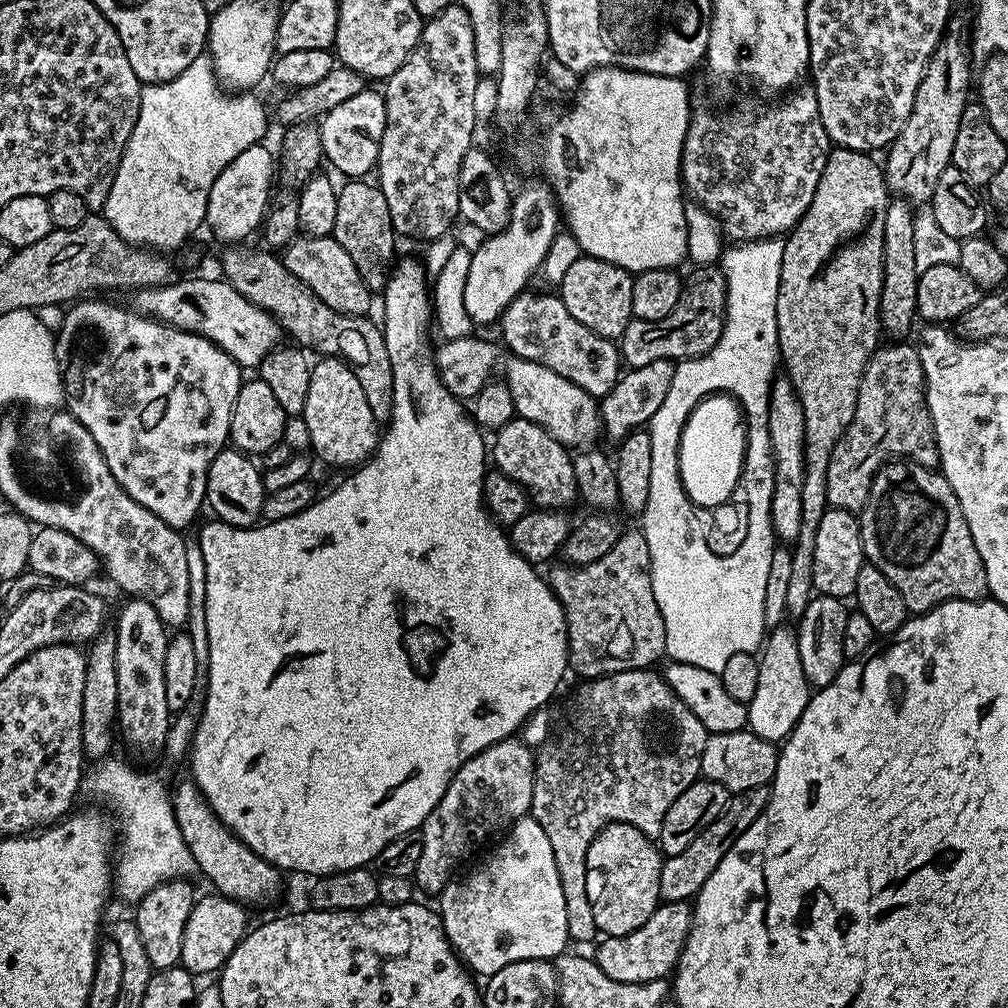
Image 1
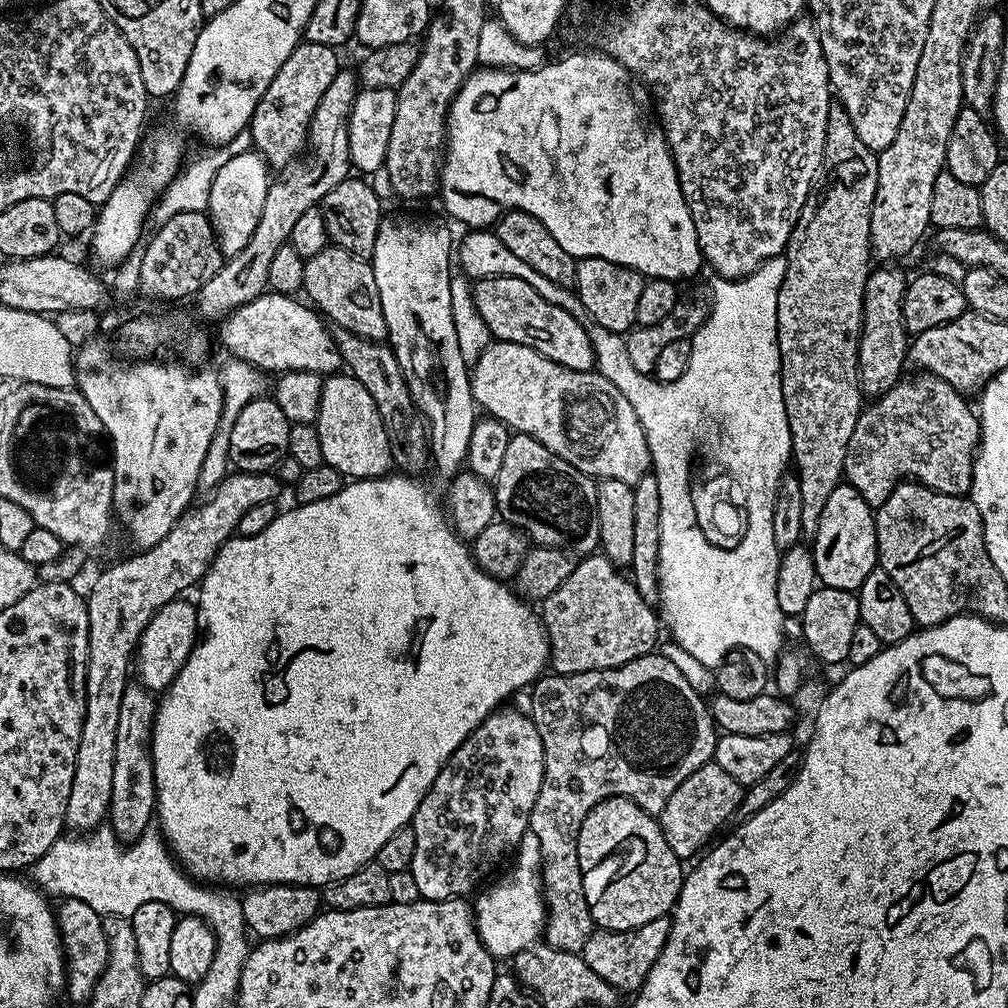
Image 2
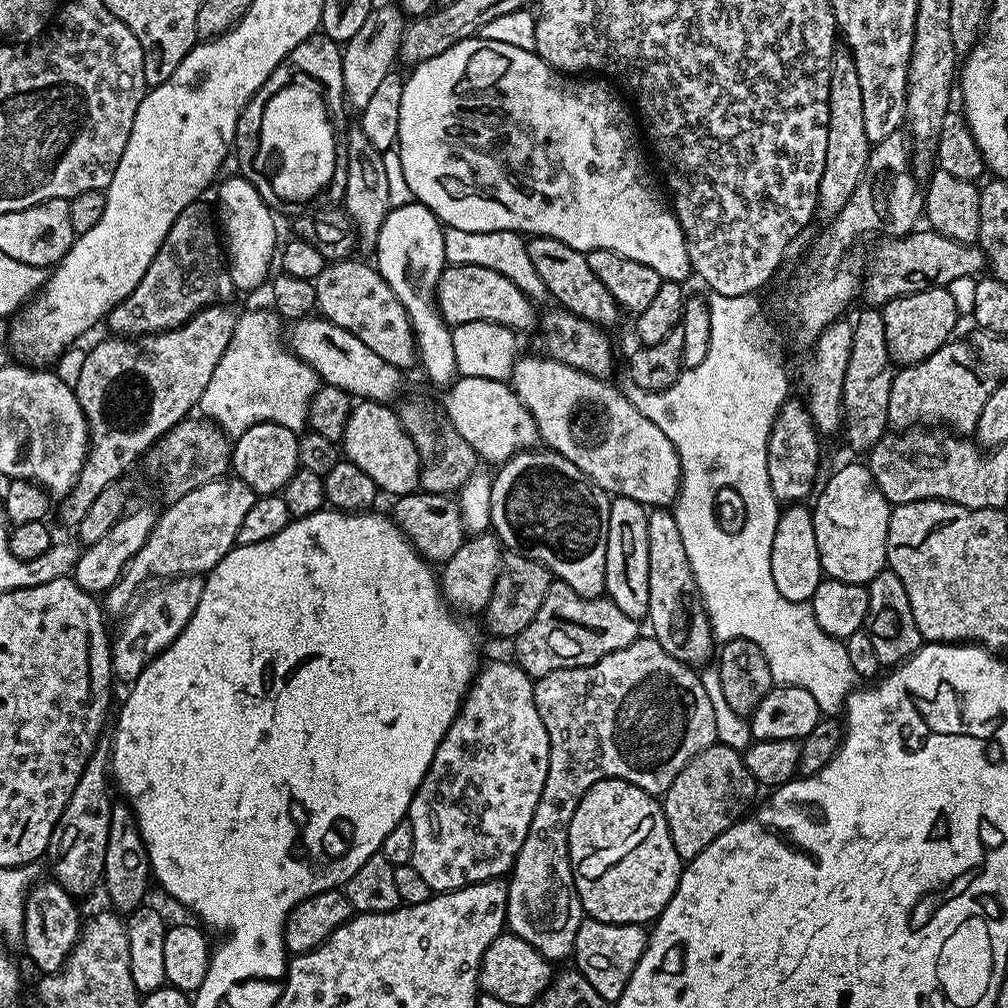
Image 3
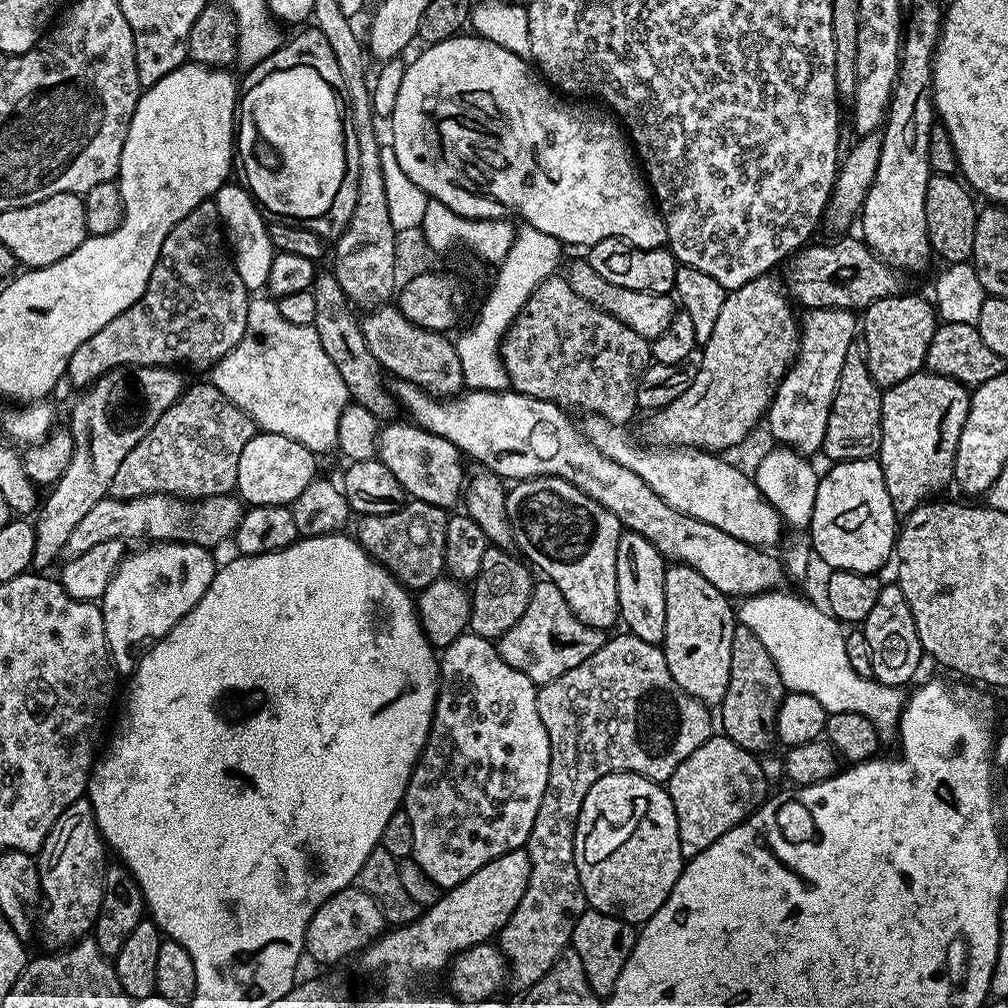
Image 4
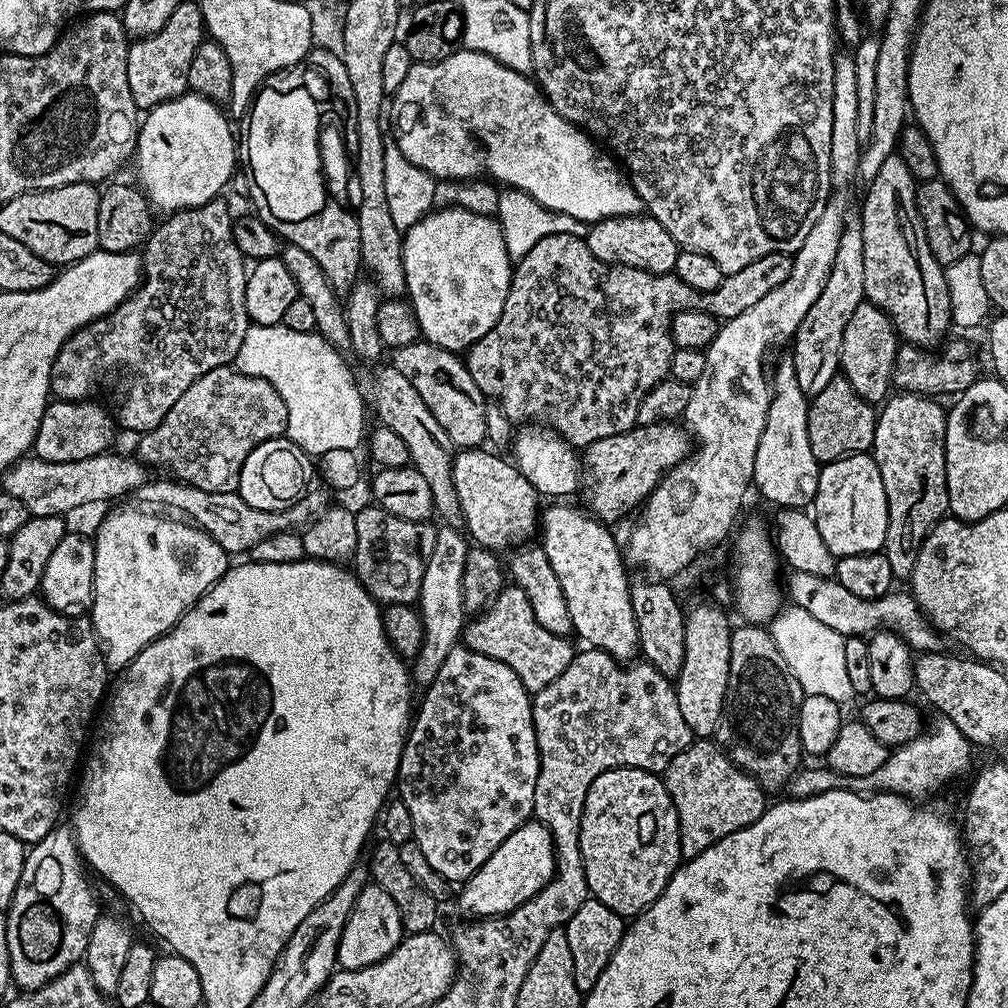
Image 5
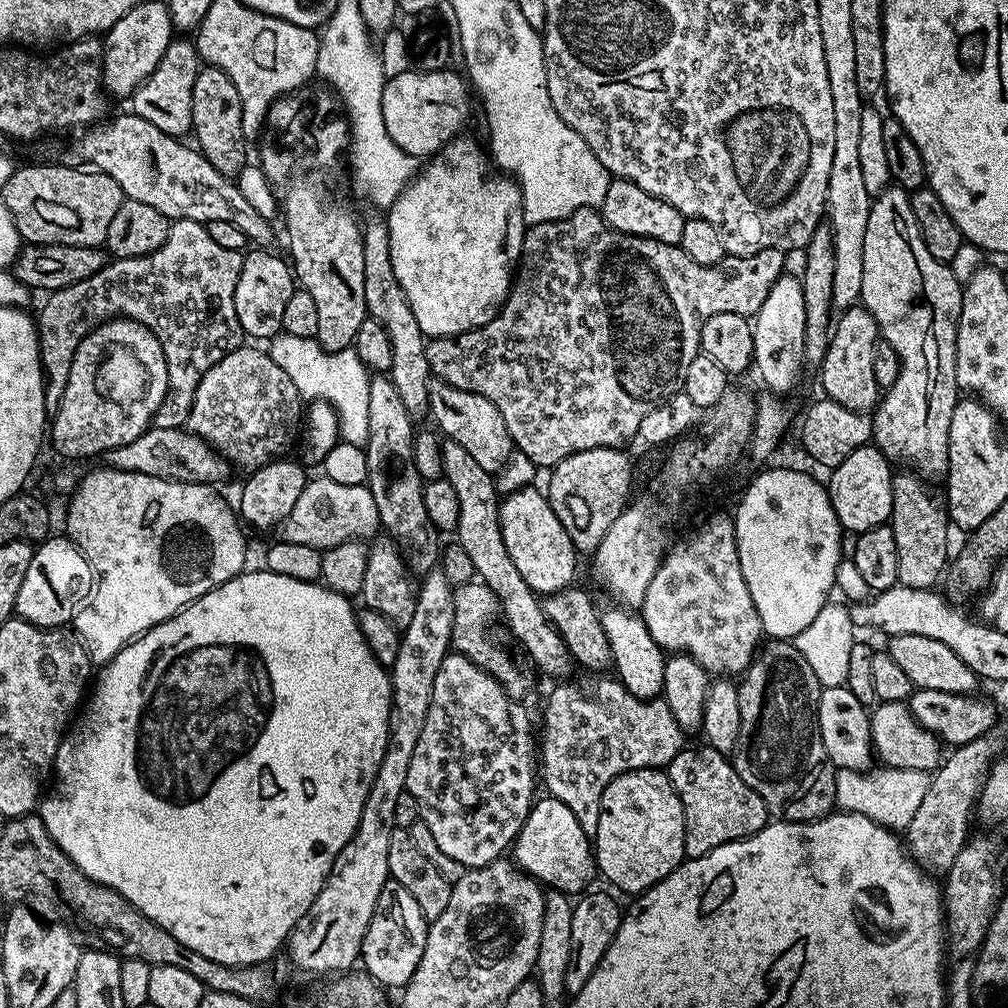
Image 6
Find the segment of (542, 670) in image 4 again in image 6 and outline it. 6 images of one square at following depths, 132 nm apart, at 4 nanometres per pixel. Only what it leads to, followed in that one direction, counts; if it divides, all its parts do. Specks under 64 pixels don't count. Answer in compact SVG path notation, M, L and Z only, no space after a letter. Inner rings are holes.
M473 578L470 583L463 584L452 590L454 600L454 626L452 630L452 648L460 652L478 670L486 670L502 690L511 700L527 701L528 691L531 690L532 684L528 681L528 676L508 657L508 652L500 644L492 641L492 636L488 633L488 624L492 624L501 615L500 603L496 601L496 596L479 579Z

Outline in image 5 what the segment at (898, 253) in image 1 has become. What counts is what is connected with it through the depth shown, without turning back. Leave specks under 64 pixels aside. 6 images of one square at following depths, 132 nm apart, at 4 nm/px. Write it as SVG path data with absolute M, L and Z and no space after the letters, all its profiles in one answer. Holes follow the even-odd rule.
M837 374L833 380L826 382L826 390L822 390L818 395L811 397L808 406L810 450L814 450L816 461L823 466L847 456L862 456L871 453L877 415L877 409L860 397L858 390L854 390L854 386L844 375Z

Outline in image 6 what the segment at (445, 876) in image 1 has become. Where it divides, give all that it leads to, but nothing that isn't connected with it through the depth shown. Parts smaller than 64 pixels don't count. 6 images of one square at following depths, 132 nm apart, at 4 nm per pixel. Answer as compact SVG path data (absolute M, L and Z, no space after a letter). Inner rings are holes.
M455 650L449 651L446 658L442 658L442 666L438 666L438 674L434 678L434 694L430 694L430 710L426 710L426 722L422 725L422 738L418 738L418 746L414 750L414 754L410 758L410 770L406 773L406 791L414 794L414 802L418 802L418 810L420 811L420 819L426 822L426 826L430 826L430 834L434 834L434 842L438 842L438 850L442 850L442 854L454 858L454 862L462 862L462 866L467 870L470 868L481 868L490 862L501 859L505 855L504 852L513 847L516 835L522 830L522 826L528 817L528 811L532 809L534 803L534 795L536 784L538 788L538 760L534 755L534 732L532 736L532 720L528 717L528 712L524 709L525 705L519 700L511 700L506 694L506 690L502 690L502 686L498 686L498 682L494 682L494 678L490 678L490 674L486 674L486 670L478 670L478 666L474 666L474 662L470 662L470 658L466 658L460 652Z

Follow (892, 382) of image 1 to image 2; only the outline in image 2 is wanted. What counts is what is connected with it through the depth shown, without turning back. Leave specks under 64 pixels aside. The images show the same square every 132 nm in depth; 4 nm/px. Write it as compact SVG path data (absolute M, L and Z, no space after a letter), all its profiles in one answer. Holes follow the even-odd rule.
M928 372L912 375L916 376L901 378L889 392L861 411L854 434L850 434L850 446L846 446L844 480L866 498L873 510L880 508L901 482L925 484L930 490L951 496L964 496L972 486L972 461L980 442L979 415L950 382Z

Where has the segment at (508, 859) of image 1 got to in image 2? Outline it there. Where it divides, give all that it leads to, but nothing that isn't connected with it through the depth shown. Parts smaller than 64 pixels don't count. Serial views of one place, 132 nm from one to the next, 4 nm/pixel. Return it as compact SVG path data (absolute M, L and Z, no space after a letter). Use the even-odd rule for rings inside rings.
M531 830L522 838L515 860L516 865L501 880L493 879L474 900L476 929L480 932L484 949L494 958L511 958L526 946L537 943L546 923L544 889L540 879L540 847Z

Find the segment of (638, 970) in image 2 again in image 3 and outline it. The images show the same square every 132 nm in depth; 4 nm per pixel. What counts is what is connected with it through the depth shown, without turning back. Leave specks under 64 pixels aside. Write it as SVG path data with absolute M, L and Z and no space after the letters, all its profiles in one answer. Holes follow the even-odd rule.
M585 918L576 931L575 971L582 973L603 1000L614 1002L622 998L622 990L626 990L626 982L630 982L630 974L634 974L634 966L638 966L647 945L648 932L641 925L607 924Z

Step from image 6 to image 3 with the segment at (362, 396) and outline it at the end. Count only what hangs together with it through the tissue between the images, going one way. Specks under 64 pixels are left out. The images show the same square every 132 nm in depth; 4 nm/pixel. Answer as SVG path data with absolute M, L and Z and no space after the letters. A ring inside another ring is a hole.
M275 311L240 312L234 334L218 362L198 408L213 423L219 424L229 438L240 436L255 424L286 426L300 434L308 422L310 402L322 381L314 369L282 343L282 320Z

